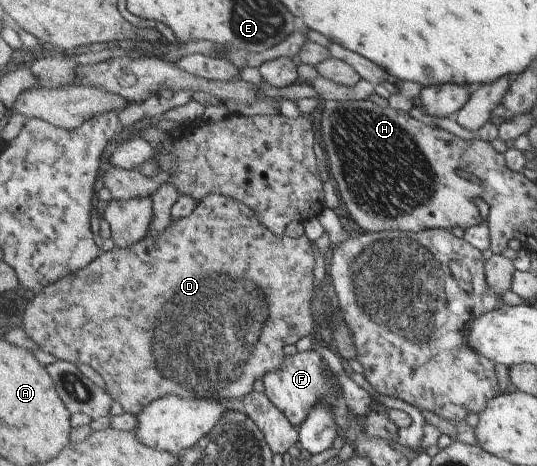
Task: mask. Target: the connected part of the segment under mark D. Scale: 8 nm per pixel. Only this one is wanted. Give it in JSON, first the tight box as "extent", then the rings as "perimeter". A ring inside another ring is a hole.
{"extent":[22,194,318,415],"perimeter":[[[210,194],[207,195],[200,203],[198,207],[188,216],[179,220],[174,220],[171,224],[157,236],[147,236],[142,241],[135,243],[134,245],[128,247],[118,247],[115,246],[107,252],[101,252],[101,254],[92,262],[88,267],[82,268],[72,274],[68,274],[63,278],[60,278],[58,281],[49,283],[41,292],[37,292],[34,295],[34,299],[31,300],[23,314],[22,330],[32,339],[42,351],[50,353],[58,360],[68,360],[69,362],[74,363],[84,363],[88,364],[92,369],[94,369],[99,375],[104,379],[106,389],[108,393],[113,397],[115,401],[121,405],[124,411],[129,414],[140,415],[145,407],[148,407],[152,402],[156,402],[157,399],[164,397],[165,395],[178,394],[186,399],[210,399],[214,398],[217,400],[234,400],[239,401],[246,397],[250,392],[252,392],[252,387],[256,383],[256,379],[264,377],[267,373],[276,371],[281,365],[282,362],[286,359],[286,347],[290,347],[290,344],[297,344],[302,338],[306,336],[315,336],[315,317],[314,317],[314,308],[313,308],[313,299],[315,298],[316,292],[318,289],[315,287],[316,281],[314,279],[314,265],[316,265],[316,251],[312,247],[312,240],[308,239],[306,235],[302,234],[297,238],[287,237],[286,235],[276,235],[269,227],[266,227],[266,224],[261,220],[261,217],[249,206],[239,202],[238,200],[232,199],[226,194]],[[226,335],[232,335],[236,341],[250,341],[256,345],[256,349],[252,349],[252,355],[250,359],[236,359],[236,351],[226,351]],[[236,361],[248,361],[244,365],[244,375],[236,381]]]}

